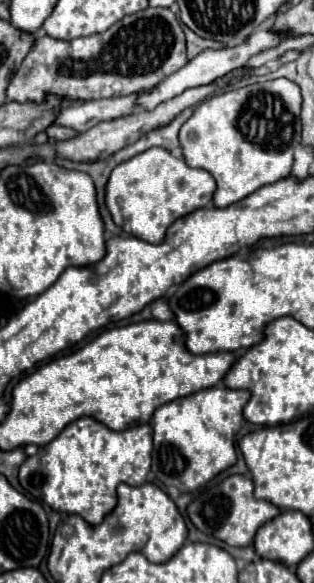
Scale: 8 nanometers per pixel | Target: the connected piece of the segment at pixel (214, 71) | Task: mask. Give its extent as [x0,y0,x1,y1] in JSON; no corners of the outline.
[136,22,278,110]

